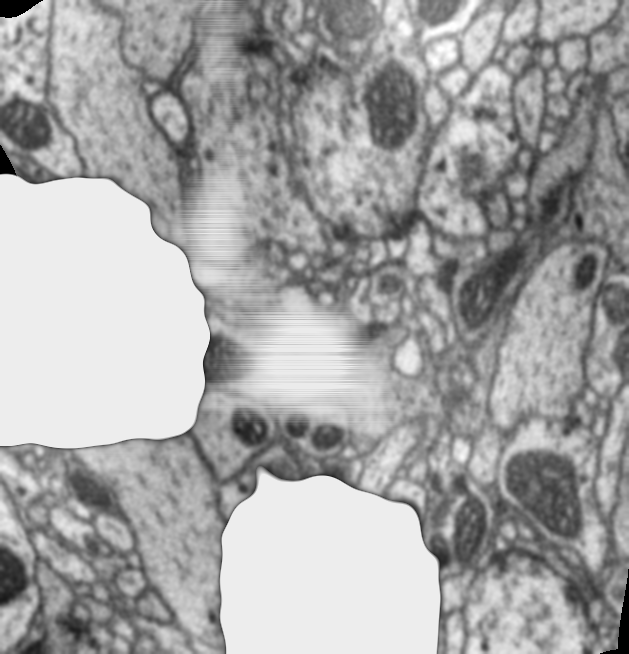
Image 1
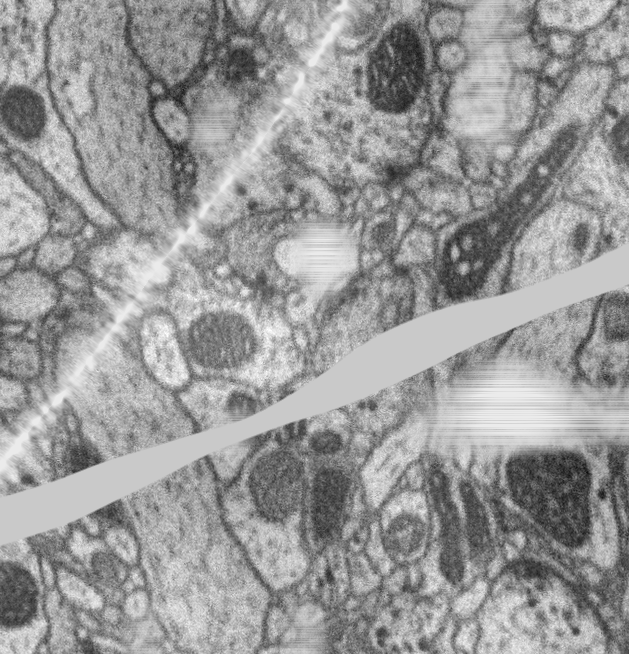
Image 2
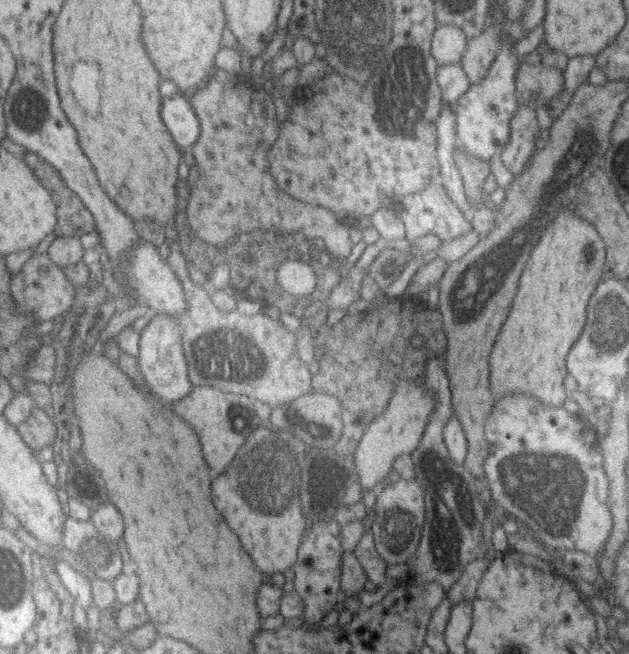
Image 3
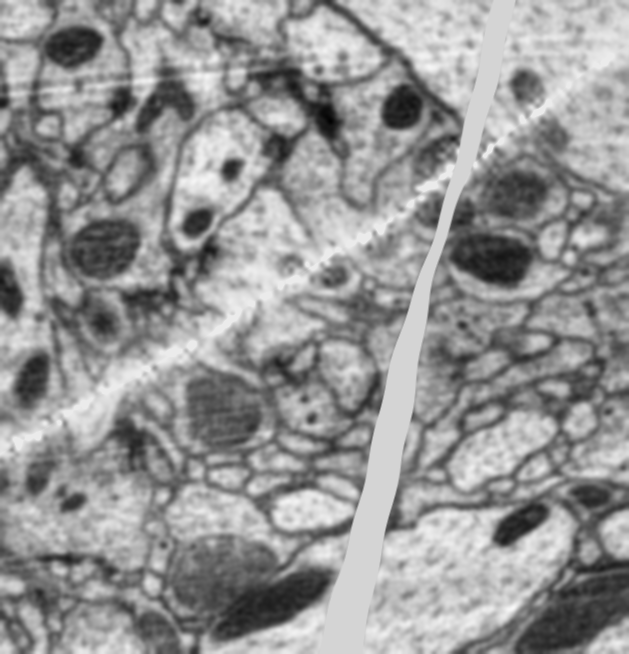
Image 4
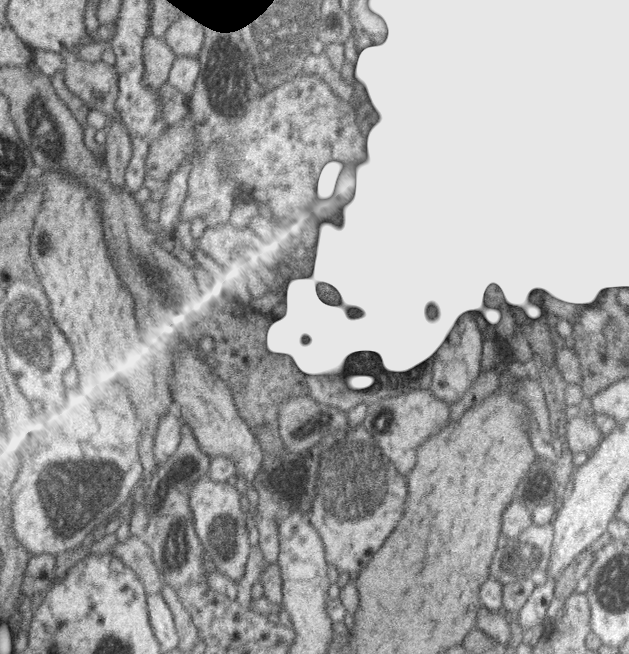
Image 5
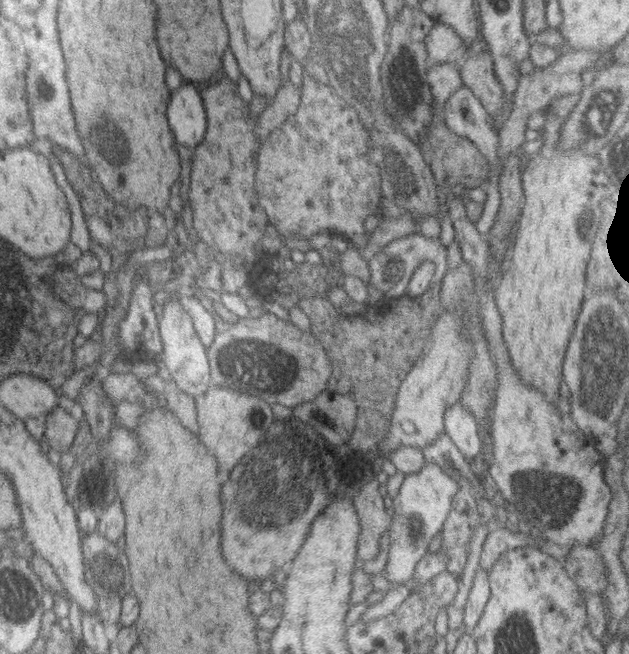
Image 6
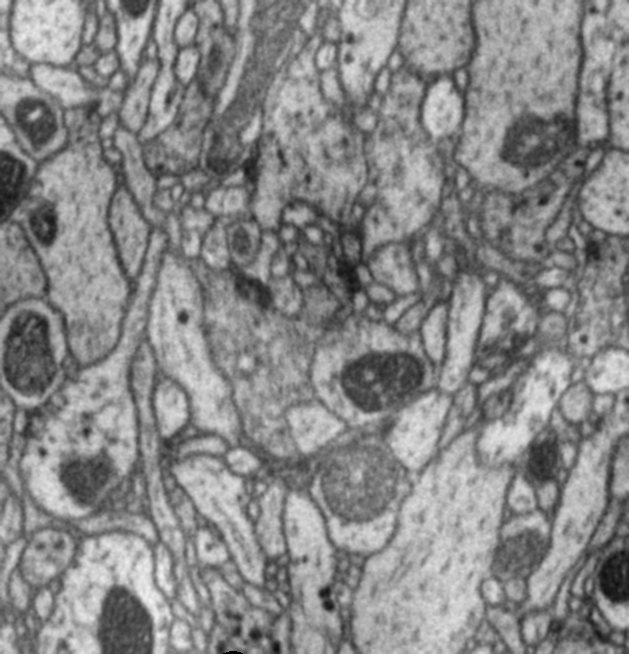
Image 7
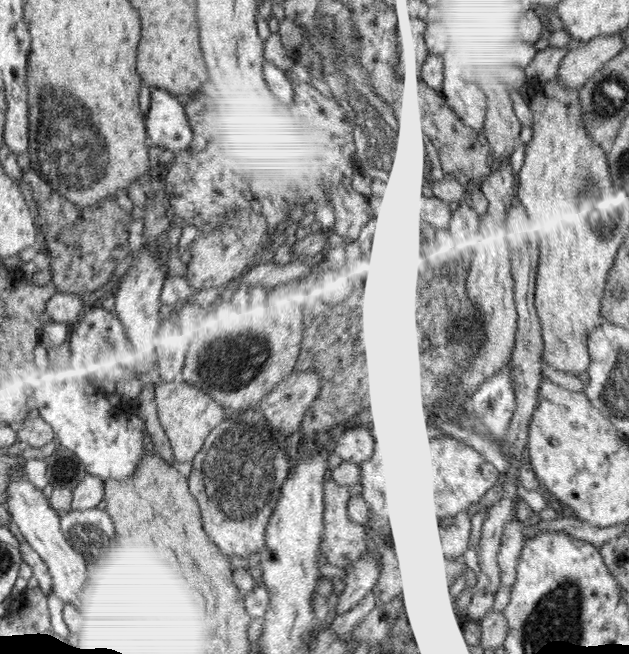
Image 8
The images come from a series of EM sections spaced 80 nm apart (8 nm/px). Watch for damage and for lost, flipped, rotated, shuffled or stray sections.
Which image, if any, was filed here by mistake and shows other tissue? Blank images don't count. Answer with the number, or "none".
4

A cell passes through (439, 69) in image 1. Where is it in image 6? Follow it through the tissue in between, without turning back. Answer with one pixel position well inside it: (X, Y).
(445, 47)

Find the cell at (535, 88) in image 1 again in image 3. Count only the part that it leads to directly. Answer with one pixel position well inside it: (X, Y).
(524, 133)

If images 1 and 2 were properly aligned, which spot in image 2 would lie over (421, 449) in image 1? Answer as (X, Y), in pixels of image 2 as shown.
(418, 459)

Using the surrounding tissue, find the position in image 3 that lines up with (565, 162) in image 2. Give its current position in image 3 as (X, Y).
(568, 188)

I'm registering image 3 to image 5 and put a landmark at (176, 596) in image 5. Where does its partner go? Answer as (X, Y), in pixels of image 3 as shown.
(446, 591)

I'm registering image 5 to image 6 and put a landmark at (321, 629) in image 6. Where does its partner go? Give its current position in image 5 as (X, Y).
(302, 625)

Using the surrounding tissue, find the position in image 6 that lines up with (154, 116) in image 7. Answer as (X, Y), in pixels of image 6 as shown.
(477, 121)

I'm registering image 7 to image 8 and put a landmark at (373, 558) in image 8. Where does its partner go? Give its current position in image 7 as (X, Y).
(244, 557)

